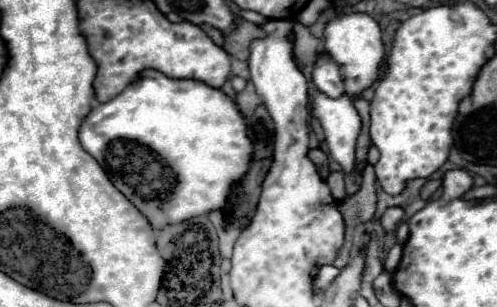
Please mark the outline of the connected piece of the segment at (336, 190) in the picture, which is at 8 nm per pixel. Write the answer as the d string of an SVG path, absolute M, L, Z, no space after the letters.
M337 170L337 172L331 172L331 174L329 174L329 178L327 178L327 184L329 184L329 188L331 188L333 196L335 196L337 200L343 200L343 196L345 196L343 172L341 172L341 170Z

